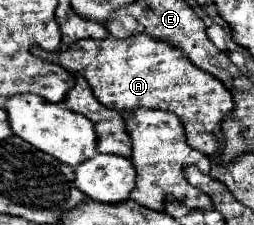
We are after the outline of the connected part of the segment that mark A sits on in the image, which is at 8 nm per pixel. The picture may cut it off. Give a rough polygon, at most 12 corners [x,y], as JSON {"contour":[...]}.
{"contour":[[147,34],[57,54],[117,112],[173,112],[221,150],[231,92]]}

